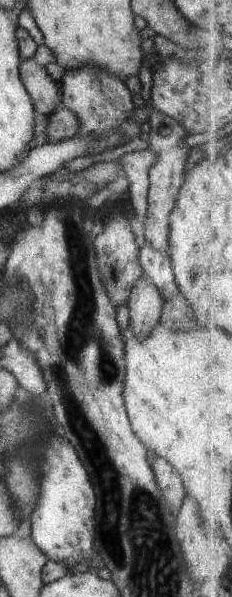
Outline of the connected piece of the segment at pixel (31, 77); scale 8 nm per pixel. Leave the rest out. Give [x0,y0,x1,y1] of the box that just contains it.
[20,58,61,116]

